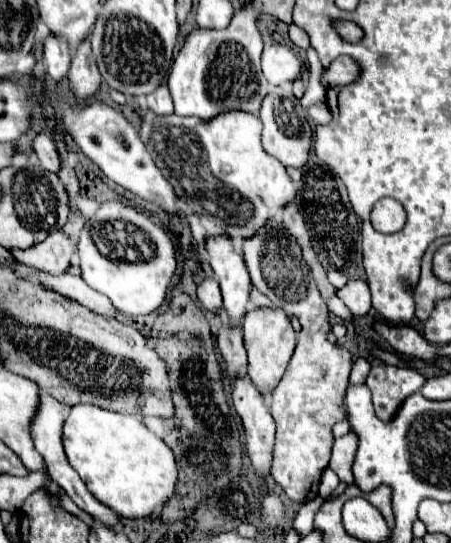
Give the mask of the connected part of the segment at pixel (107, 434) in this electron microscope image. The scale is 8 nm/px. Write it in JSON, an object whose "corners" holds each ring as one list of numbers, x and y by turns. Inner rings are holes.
{"corners":[[77,404,63,426,63,448,71,468,81,476,89,492,119,516,151,516,173,496,177,480,173,452,133,416,109,412,93,404]]}

